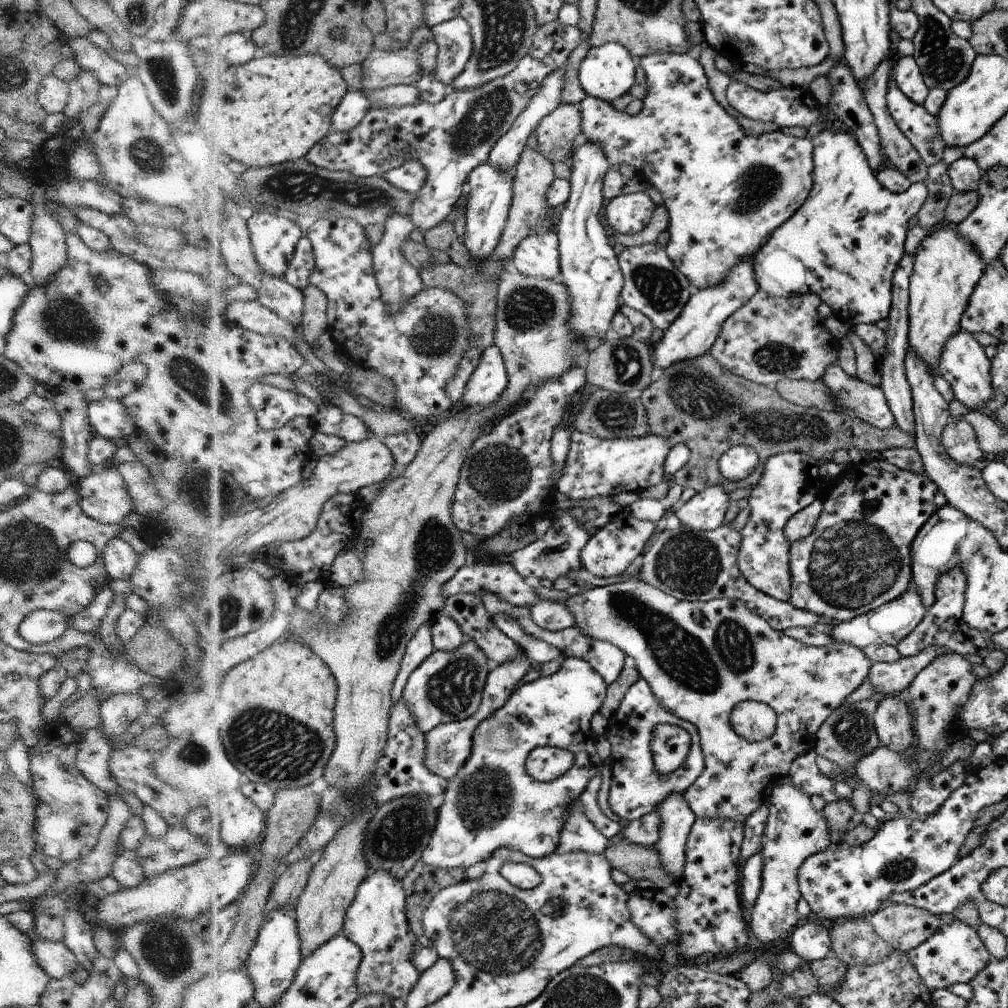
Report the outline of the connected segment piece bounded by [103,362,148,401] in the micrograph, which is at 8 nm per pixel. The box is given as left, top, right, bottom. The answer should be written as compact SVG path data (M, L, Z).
M128 363L108 382L108 386L103 387L104 392L111 399L120 401L140 388L145 383L146 376L148 376L148 368L145 364Z

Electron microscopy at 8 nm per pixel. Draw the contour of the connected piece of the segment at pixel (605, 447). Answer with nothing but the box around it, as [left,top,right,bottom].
[556,430,671,500]

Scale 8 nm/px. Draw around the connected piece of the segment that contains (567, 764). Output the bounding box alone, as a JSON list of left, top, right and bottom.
[525,747,574,784]

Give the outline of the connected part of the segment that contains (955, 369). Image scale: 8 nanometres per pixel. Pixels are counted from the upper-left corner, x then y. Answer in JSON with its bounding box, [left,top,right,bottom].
[938,328,994,412]

